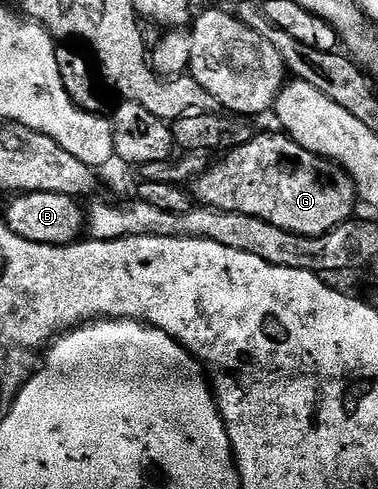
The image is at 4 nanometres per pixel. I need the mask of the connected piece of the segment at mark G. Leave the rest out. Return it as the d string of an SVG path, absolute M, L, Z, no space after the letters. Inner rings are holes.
M277 132L255 134L243 146L226 151L225 160L210 163L209 169L191 185L194 201L220 212L254 216L296 236L322 236L335 230L344 220L354 219L353 207L359 204L359 197L353 179L333 161L311 154L311 150L303 150L299 142Z

